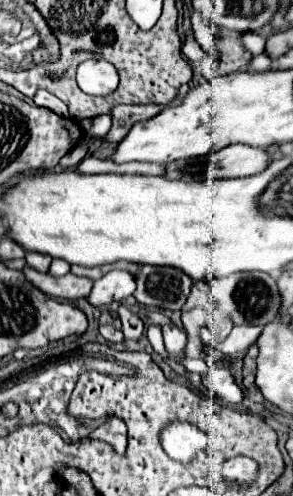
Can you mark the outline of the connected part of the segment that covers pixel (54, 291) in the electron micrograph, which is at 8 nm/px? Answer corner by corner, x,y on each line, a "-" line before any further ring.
24,267
22,269
26,279
36,285
40,291
44,291
46,295
52,295
52,297
60,297
60,299
82,299
90,293
92,289
92,279
86,279
86,277
76,277
72,273
64,275
64,277
52,277
52,275
44,275
44,273
38,273
30,267

